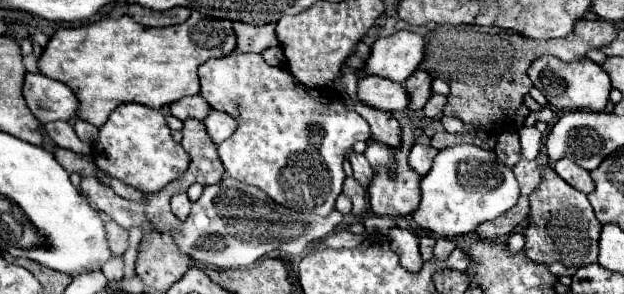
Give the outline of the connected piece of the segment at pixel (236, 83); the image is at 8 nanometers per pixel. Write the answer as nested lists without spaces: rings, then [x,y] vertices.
[[[229,54],[225,58],[211,58],[199,66],[199,80],[201,96],[213,110],[229,112],[239,118],[239,128],[233,136],[217,146],[225,175],[261,188],[275,202],[297,212],[329,216],[343,188],[345,152],[351,150],[357,140],[371,138],[369,124],[357,112],[349,112],[341,100],[327,98],[321,90],[301,86],[301,82],[287,70],[269,66],[259,54]]]

